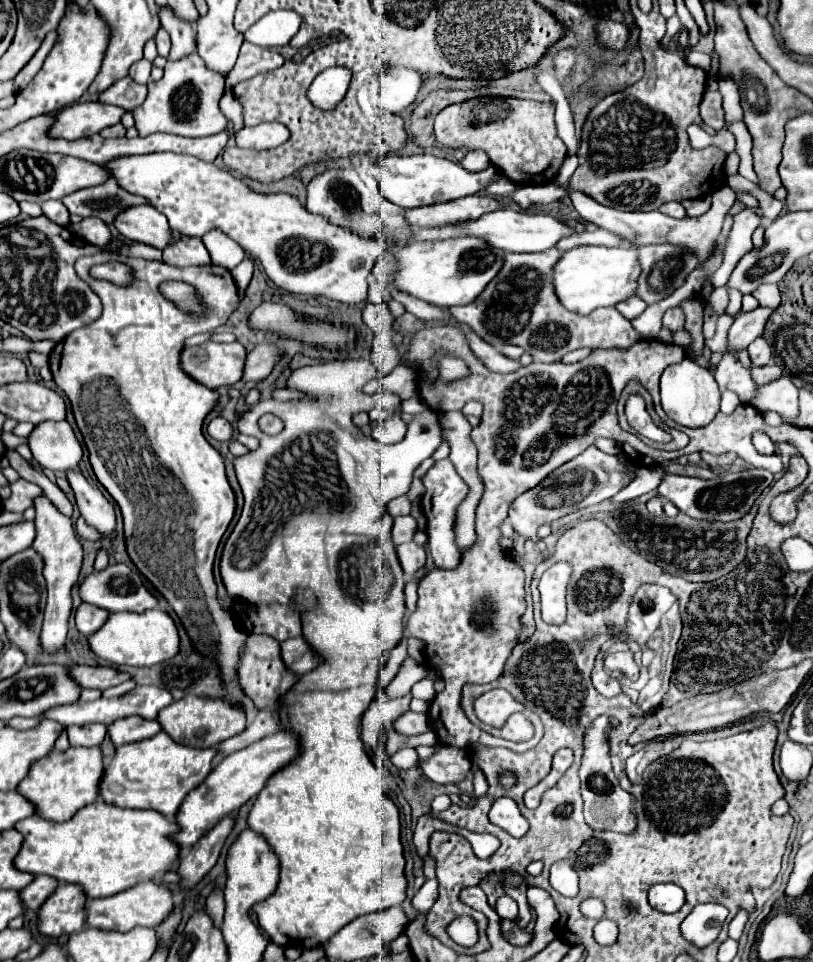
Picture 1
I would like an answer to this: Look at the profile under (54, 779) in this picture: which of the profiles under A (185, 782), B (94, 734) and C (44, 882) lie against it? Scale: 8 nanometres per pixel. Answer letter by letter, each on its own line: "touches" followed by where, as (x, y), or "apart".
A: touches (100, 780)
B: touches (84, 746)
C: apart

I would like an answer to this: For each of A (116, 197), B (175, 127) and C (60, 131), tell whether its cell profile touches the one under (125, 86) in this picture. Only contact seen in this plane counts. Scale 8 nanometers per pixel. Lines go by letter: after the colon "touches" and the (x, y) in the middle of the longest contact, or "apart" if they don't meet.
A: apart
B: touches (144, 98)
C: touches (112, 105)

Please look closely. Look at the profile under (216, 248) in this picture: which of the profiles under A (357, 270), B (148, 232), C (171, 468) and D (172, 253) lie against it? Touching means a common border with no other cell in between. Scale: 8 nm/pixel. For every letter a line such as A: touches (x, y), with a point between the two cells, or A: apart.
A: touches (228, 237)
B: apart
C: touches (221, 266)
D: touches (206, 249)

